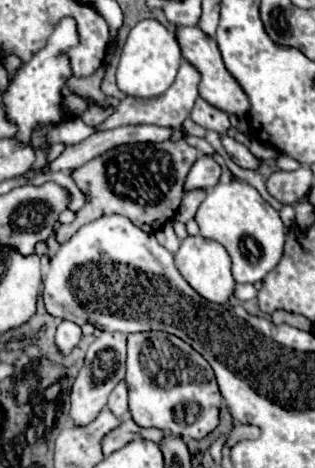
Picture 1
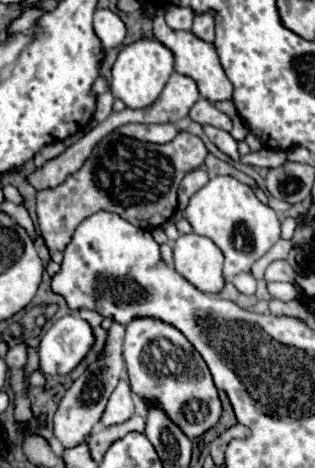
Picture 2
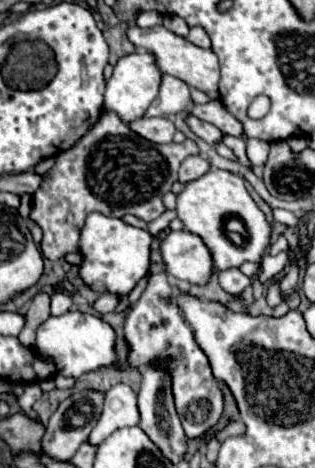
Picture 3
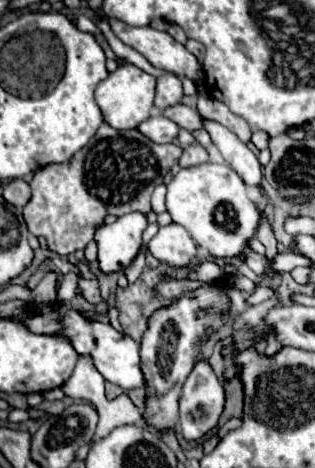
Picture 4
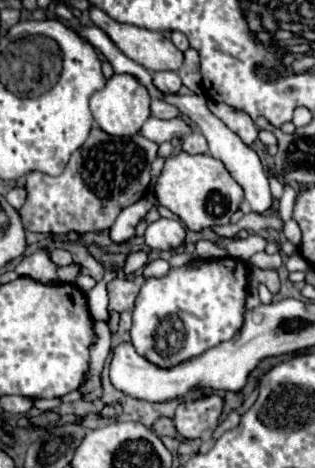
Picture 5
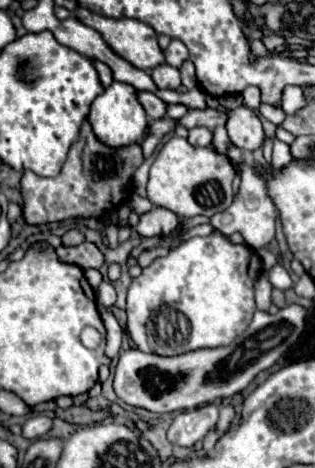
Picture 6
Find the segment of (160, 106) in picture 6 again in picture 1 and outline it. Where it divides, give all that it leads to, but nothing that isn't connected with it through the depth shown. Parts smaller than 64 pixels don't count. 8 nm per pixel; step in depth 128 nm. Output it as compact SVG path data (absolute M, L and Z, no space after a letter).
M222 136L222 144L224 144L228 156L230 156L240 168L246 168L246 170L258 170L258 168L260 168L260 160L248 150L248 146L236 142L236 140L230 138L230 136Z

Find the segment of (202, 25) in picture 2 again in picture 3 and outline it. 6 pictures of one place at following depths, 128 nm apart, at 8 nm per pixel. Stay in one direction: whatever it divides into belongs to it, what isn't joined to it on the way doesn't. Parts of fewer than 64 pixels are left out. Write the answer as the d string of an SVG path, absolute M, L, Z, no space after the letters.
M196 26L196 28L190 28L188 40L190 40L192 44L196 44L196 46L202 46L202 48L210 48L210 46L212 46L212 44L210 44L210 38L208 38L208 34L206 34L206 32L204 32L204 28L200 28L200 26Z

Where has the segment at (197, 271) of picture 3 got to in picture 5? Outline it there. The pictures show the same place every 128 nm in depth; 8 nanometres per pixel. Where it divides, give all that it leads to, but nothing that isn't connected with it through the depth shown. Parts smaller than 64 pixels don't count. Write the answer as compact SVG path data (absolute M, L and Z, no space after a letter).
M160 218L158 222L146 228L144 240L150 250L158 250L158 252L168 252L170 248L176 250L182 248L186 242L186 228L180 220Z

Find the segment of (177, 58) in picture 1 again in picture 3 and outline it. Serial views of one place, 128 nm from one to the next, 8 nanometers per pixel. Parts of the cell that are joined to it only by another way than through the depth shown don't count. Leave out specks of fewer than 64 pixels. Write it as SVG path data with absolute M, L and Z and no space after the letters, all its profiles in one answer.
M136 50L132 54L126 54L126 56L122 56L118 60L118 64L114 66L112 78L106 84L104 108L118 112L118 116L126 124L132 122L132 120L136 120L136 118L142 118L144 112L146 112L146 108L158 96L160 80L162 80L162 72L160 72L160 68L156 68L156 58L150 52Z

